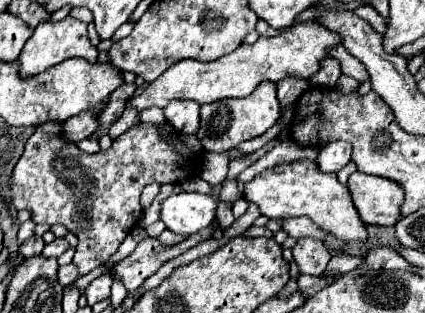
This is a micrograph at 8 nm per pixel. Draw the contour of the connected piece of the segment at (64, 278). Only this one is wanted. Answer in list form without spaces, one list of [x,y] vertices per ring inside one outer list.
[[[75,264],[59,266],[59,274],[57,274],[57,278],[59,278],[59,284],[61,284],[61,286],[65,286],[65,284],[71,284],[71,282],[75,282],[75,280],[77,280],[77,276],[79,276],[79,272],[77,272]]]

